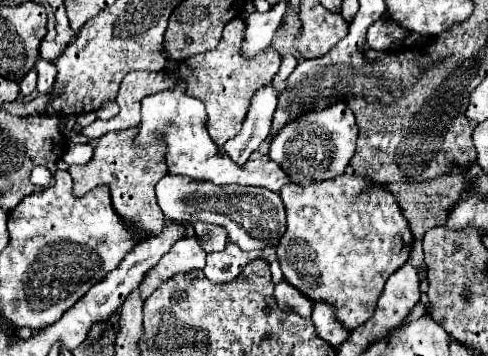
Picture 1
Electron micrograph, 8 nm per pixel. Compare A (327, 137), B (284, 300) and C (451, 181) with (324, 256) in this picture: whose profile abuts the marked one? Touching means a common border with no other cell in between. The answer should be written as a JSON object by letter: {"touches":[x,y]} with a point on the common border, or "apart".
{"A":{"touches":[317,182]},"B":{"touches":[299,290]},"C":{"touches":[400,209]}}

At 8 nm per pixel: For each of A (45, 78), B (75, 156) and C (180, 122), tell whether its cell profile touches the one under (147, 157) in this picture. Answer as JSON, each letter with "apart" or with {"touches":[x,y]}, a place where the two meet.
{"A":"apart","B":{"touches":[86,162]},"C":{"touches":[152,145]}}

